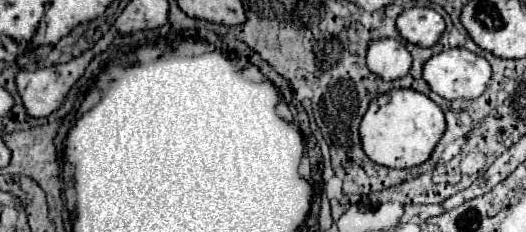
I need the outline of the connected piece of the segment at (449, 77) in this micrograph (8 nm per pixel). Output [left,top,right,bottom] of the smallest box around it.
[423,47,491,99]

